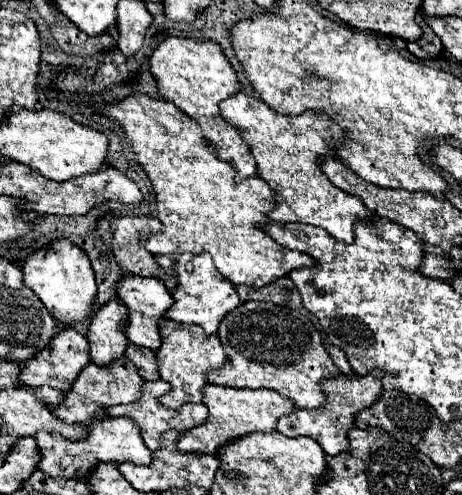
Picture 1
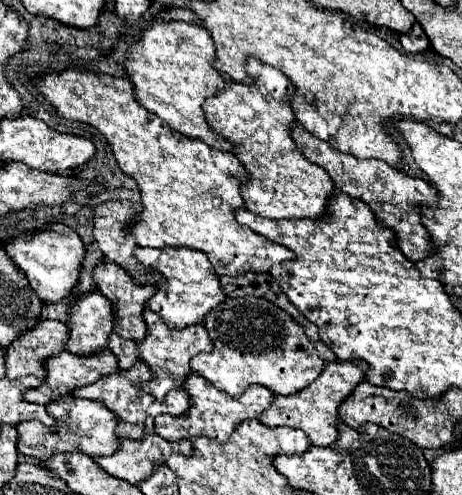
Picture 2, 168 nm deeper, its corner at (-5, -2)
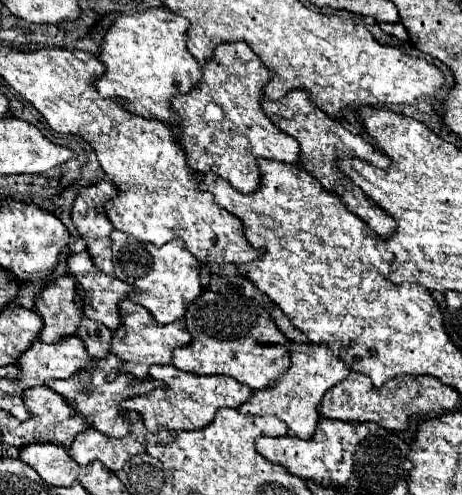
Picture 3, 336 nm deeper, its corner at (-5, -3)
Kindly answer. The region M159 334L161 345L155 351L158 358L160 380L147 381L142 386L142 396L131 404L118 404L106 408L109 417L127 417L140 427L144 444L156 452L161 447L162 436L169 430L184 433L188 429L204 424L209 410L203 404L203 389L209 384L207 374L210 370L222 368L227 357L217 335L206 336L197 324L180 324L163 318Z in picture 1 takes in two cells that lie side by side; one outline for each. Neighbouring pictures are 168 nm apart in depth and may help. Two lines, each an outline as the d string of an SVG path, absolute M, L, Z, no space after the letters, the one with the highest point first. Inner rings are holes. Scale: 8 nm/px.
M163 318L159 334L161 345L155 351L158 358L160 377L170 384L171 389L162 396L161 404L170 409L180 409L185 404L203 403L203 389L209 384L207 374L210 370L222 368L227 357L217 335L206 336L197 324L180 324Z
M163 379L157 380L157 382L147 381L142 386L142 396L138 401L131 404L118 404L116 406L109 406L106 408L106 413L109 417L127 417L134 420L135 424L140 427L140 432L144 444L152 451L156 452L161 447L162 436L169 430L177 430L177 432L184 433L188 429L192 429L196 426L204 424L208 420L209 410L207 405L200 404L185 404L180 409L166 408L161 404L162 396L167 394L171 389L170 384Z

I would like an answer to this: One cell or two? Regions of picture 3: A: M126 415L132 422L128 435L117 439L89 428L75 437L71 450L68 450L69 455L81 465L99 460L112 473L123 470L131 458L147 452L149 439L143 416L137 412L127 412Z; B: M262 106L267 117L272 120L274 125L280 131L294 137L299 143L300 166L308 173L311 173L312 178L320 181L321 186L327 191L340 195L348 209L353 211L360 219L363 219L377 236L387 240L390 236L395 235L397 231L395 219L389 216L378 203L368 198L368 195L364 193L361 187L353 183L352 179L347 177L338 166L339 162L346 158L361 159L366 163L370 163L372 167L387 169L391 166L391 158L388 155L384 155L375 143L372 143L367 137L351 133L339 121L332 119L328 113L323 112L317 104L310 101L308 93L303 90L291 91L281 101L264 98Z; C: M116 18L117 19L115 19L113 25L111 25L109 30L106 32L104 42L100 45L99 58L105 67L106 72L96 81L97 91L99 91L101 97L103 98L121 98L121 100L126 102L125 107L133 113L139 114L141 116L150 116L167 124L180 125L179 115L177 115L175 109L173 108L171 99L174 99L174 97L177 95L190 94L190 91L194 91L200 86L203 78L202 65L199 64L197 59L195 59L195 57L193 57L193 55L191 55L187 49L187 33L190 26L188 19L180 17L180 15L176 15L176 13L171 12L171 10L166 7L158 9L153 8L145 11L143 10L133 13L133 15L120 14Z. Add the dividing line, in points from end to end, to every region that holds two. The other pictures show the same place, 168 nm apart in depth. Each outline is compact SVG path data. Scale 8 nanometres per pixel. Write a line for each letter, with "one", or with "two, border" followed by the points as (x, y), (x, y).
A: one
B: one
C: one

